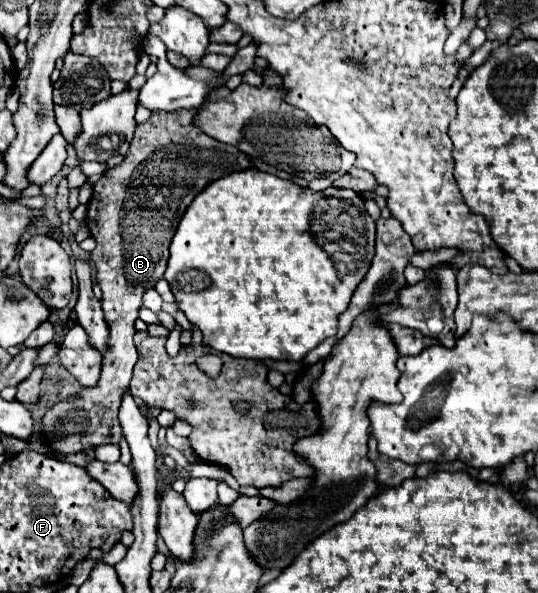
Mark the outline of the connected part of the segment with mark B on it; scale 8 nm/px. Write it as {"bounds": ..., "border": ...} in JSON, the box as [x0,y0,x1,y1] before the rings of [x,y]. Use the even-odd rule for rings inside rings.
{"bounds":[41,109,253,455],"border":[[[179,109],[179,111],[153,111],[153,115],[137,125],[135,137],[129,145],[129,151],[125,153],[125,159],[121,165],[107,169],[103,177],[97,181],[93,187],[93,197],[91,197],[91,207],[87,209],[85,223],[97,241],[97,249],[91,253],[89,263],[97,269],[97,283],[103,291],[103,315],[109,325],[109,341],[107,341],[107,351],[103,357],[103,367],[101,367],[101,377],[99,383],[93,389],[83,389],[77,395],[71,395],[67,401],[59,401],[53,405],[41,421],[41,437],[49,443],[49,449],[53,455],[71,455],[71,453],[81,453],[87,449],[93,449],[103,443],[119,443],[121,439],[121,425],[117,419],[117,411],[121,405],[123,395],[129,389],[133,365],[137,361],[137,349],[133,345],[133,335],[135,335],[135,319],[137,319],[137,309],[143,303],[143,291],[147,287],[153,287],[157,279],[163,277],[167,259],[169,259],[169,243],[177,231],[179,219],[191,205],[191,201],[215,179],[221,179],[229,173],[245,171],[253,167],[251,159],[239,151],[233,145],[223,145],[215,141],[213,137],[205,135],[195,123],[193,117],[197,115],[195,109]]]}

